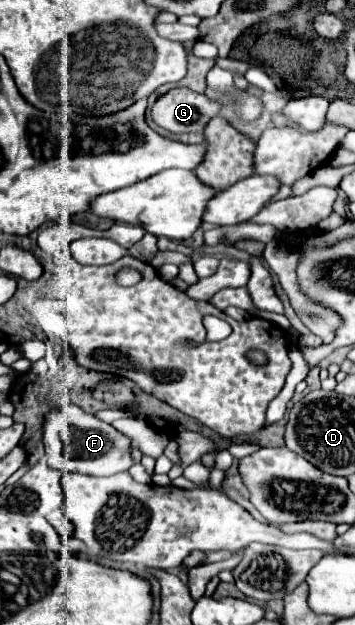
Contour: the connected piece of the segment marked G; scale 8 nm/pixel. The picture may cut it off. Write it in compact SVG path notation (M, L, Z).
M177 87L161 95L151 107L151 119L155 125L169 133L199 133L219 111L207 95L199 95L191 89Z

